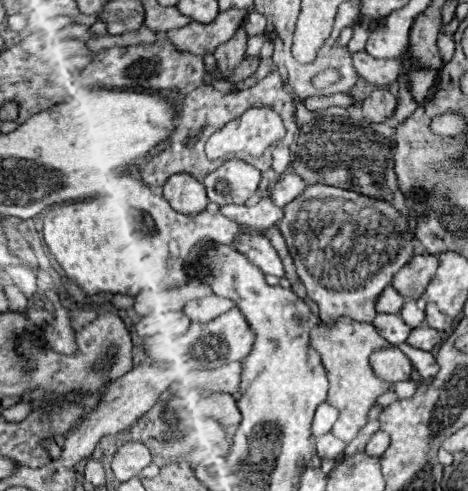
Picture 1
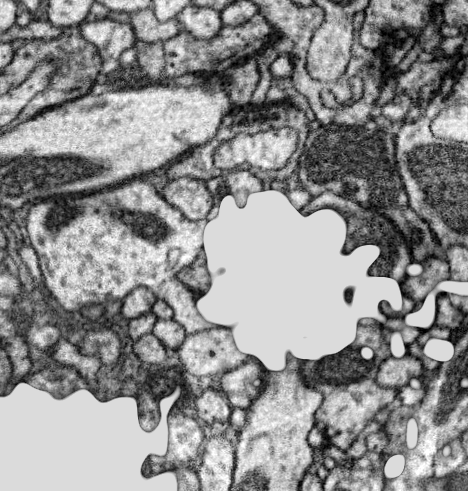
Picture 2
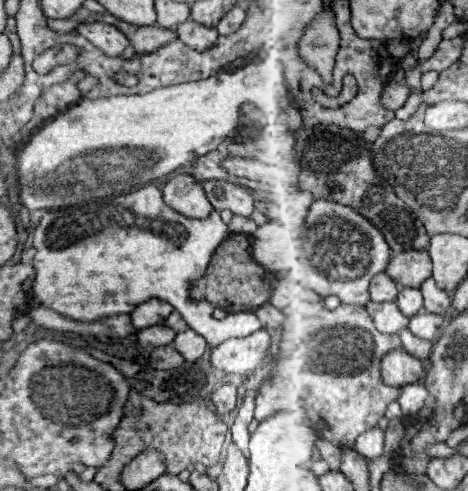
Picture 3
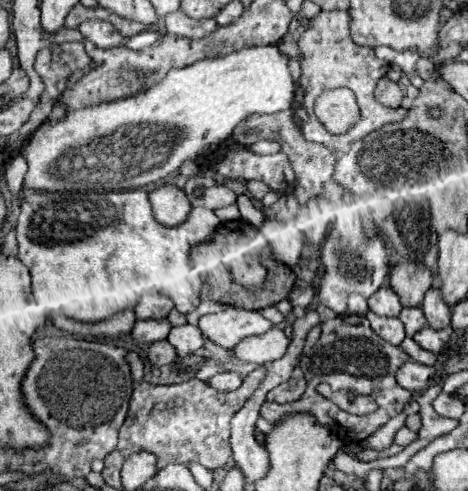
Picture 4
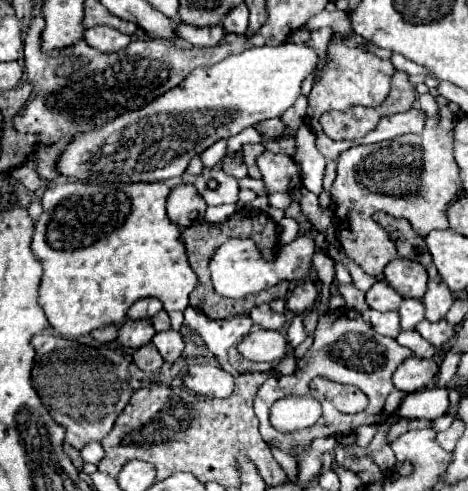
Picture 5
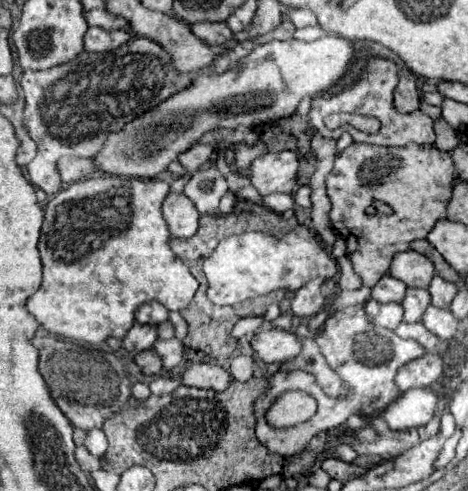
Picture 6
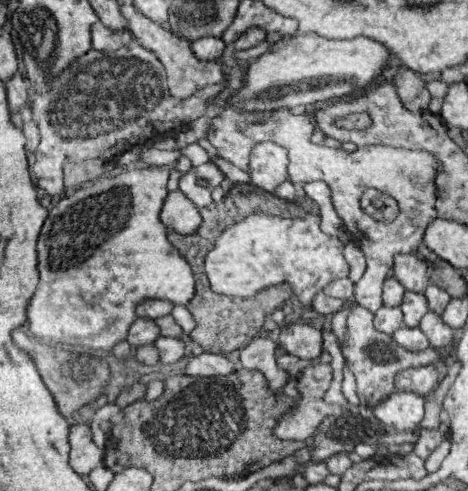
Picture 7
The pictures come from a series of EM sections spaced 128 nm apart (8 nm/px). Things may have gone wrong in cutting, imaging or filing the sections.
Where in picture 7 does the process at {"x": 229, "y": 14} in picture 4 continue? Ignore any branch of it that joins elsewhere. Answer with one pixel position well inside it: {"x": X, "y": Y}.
{"x": 252, "y": 13}

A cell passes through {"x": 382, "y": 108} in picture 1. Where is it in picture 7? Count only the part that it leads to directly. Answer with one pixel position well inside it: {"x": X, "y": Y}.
{"x": 411, "y": 89}

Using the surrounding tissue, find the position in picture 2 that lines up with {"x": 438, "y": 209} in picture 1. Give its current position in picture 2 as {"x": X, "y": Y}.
{"x": 448, "y": 207}

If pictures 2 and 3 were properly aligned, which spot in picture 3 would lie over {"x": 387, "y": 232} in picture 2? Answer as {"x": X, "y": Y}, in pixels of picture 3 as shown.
{"x": 377, "y": 224}

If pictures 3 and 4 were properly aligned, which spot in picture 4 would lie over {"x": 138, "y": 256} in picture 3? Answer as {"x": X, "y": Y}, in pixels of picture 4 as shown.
{"x": 123, "y": 254}

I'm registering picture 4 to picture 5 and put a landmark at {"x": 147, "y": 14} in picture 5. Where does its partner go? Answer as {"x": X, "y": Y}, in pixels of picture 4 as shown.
{"x": 142, "y": 13}

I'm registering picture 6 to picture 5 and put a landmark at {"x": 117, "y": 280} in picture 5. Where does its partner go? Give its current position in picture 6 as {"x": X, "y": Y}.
{"x": 117, "y": 282}

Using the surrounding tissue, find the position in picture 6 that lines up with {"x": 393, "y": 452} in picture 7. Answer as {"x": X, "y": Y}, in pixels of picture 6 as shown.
{"x": 393, "y": 453}

